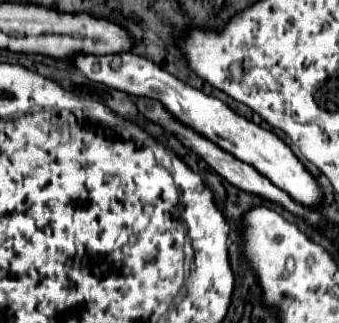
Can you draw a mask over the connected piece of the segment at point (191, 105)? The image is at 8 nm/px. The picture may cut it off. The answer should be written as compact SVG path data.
M132 52L122 54L110 54L110 56L74 56L74 64L84 76L88 76L94 82L102 82L110 88L122 90L132 96L148 96L152 100L158 100L168 108L180 122L186 126L192 126L198 134L206 136L238 160L254 166L262 176L266 176L274 186L280 186L284 192L292 196L292 200L306 204L306 206L320 206L322 204L322 192L312 178L312 174L298 162L298 158L292 154L292 150L270 130L264 130L256 126L254 122L234 114L224 102L220 102L214 96L206 96L204 92L184 84L182 80L176 80L172 74L164 72L162 68L156 68L152 60L144 60L142 56L136 56Z

